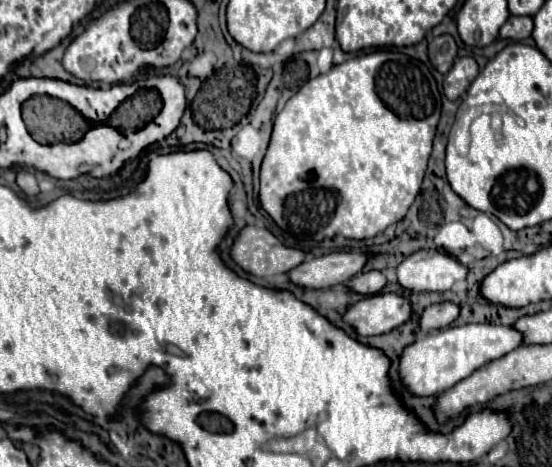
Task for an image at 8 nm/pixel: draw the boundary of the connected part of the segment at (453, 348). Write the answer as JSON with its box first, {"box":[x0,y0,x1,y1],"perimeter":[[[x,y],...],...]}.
{"box":[398,323,522,397],"perimeter":[[[484,323],[484,325],[438,329],[424,337],[416,337],[414,343],[404,347],[398,365],[400,381],[410,395],[430,397],[442,393],[444,389],[450,389],[452,385],[456,385],[456,381],[462,381],[472,371],[480,369],[480,365],[486,365],[488,361],[502,357],[504,353],[510,353],[512,349],[520,347],[520,343],[522,343],[522,335],[506,325]]]}

